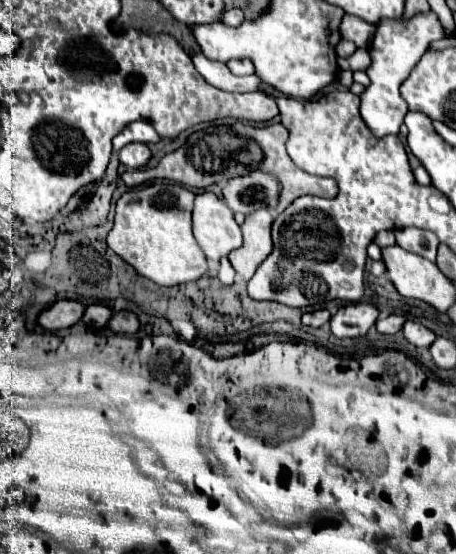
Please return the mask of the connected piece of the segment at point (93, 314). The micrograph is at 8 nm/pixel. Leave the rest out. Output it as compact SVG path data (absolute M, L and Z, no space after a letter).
M90 304L90 306L86 308L82 320L84 320L84 324L88 324L88 326L104 328L104 326L108 324L110 316L112 316L112 310L110 310L108 306L104 306L104 304Z

